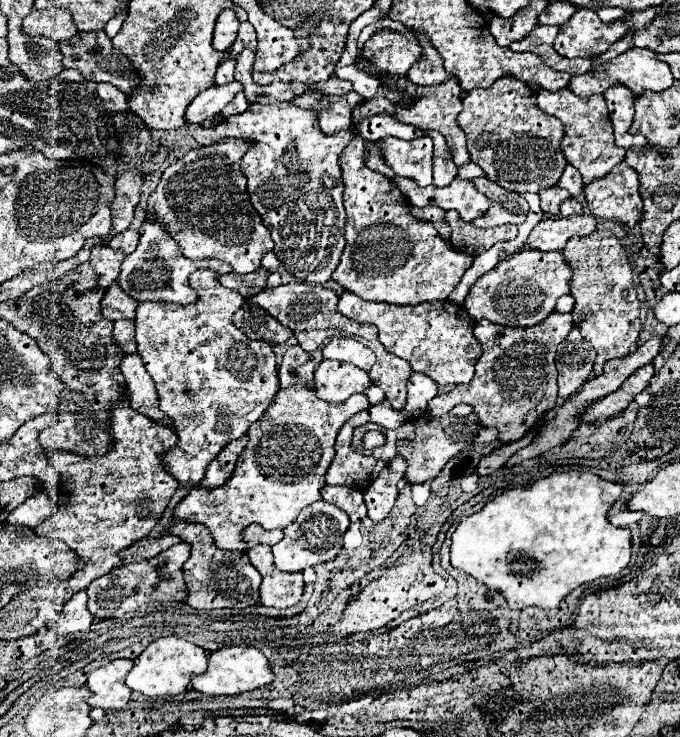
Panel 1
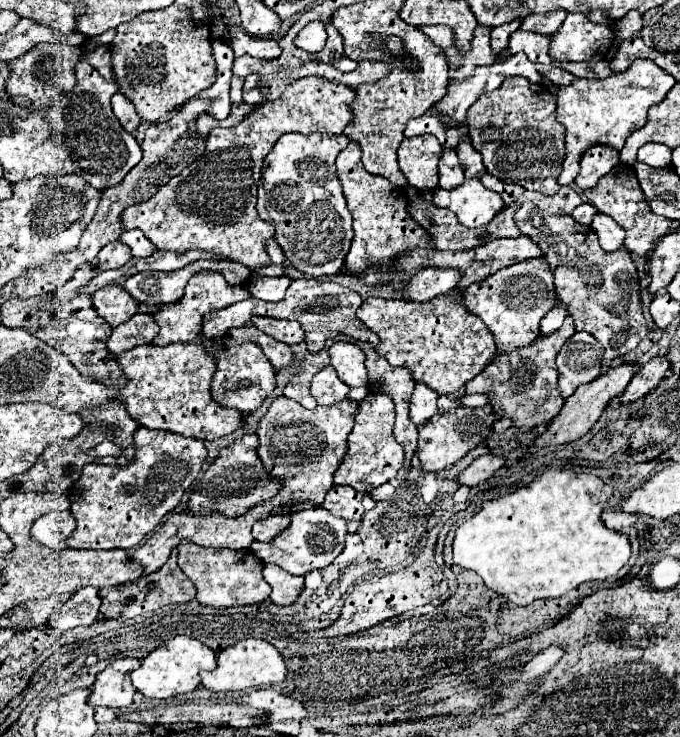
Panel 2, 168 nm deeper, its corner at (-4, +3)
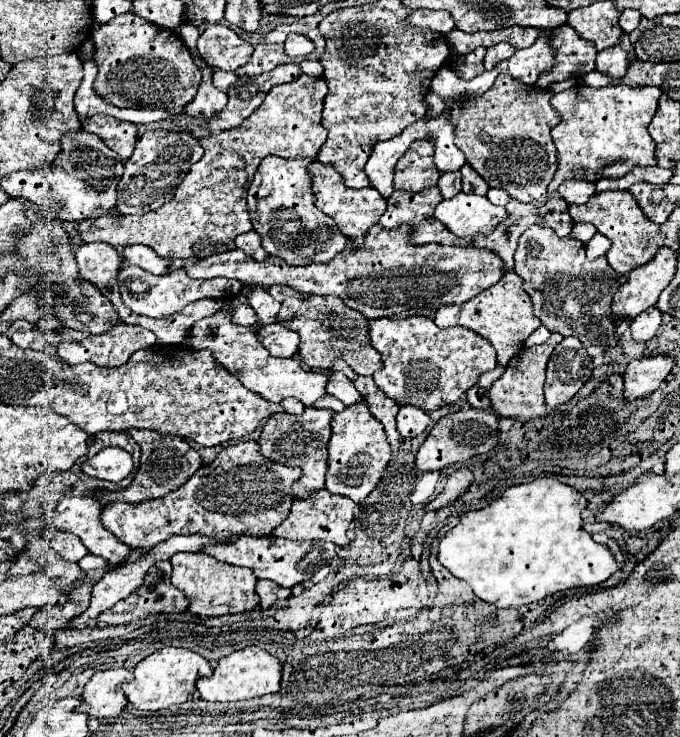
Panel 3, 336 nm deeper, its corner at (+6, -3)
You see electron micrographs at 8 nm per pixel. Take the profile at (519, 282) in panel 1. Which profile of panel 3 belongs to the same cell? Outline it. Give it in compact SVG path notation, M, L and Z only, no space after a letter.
M513 271L505 273L499 283L481 291L481 295L475 295L473 299L469 299L469 303L441 307L433 321L441 329L455 327L455 325L473 329L495 347L497 361L501 365L507 365L509 359L523 349L525 339L541 325L541 321L533 315L533 305L531 305L529 295L523 291L521 277L517 277Z

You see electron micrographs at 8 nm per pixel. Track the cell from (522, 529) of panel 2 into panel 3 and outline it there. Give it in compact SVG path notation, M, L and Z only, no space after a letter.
M541 477L525 485L509 487L507 495L493 501L489 507L465 513L439 541L437 559L457 579L467 581L481 601L495 607L519 607L573 587L599 585L617 571L617 563L605 545L595 543L591 535L581 529L581 511L585 507L587 499L579 491L553 477Z

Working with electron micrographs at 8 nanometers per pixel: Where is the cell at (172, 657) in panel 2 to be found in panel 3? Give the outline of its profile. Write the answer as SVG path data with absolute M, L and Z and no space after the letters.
M163 647L161 651L151 653L145 657L133 671L133 681L123 685L123 691L129 699L129 703L135 709L141 711L159 711L169 709L173 705L181 705L189 701L195 693L195 681L201 675L211 675L213 669L207 659L203 659L199 653L193 653L189 649L175 649L175 647Z

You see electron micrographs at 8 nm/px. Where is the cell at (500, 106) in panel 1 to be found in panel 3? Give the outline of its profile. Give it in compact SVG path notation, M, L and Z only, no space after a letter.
M501 73L485 95L461 103L453 113L455 145L465 153L467 163L489 187L505 189L521 203L543 205L547 201L547 185L557 169L551 127L561 117L551 107L551 97L553 93L549 89L527 87L517 83L509 73Z

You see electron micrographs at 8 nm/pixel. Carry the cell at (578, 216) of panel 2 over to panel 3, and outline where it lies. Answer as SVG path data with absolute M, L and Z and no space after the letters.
M575 223L573 225L573 231L571 231L571 237L579 239L581 243L589 243L595 233L597 233L597 229L593 225L589 225L589 223L581 223L579 225L579 223Z

